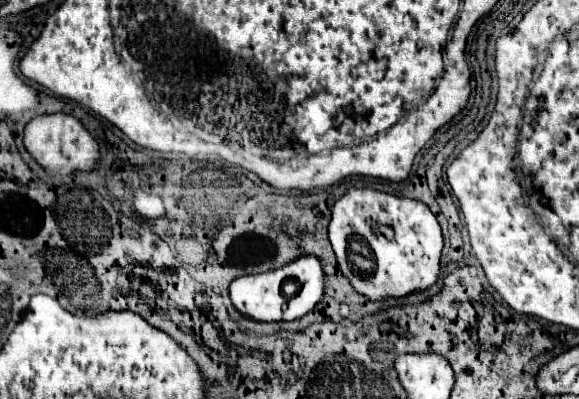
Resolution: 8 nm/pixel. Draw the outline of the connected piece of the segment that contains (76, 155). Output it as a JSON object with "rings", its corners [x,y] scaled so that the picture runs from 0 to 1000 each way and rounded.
{"rings":[[[95,283],[95,288],[74,288],[50,303],[43,318],[43,368],[54,383],[54,393],[81,429],[95,439],[119,439],[130,429],[154,429],[164,419],[164,404],[171,398],[171,368],[164,348],[147,328],[147,318],[123,288]]]}

